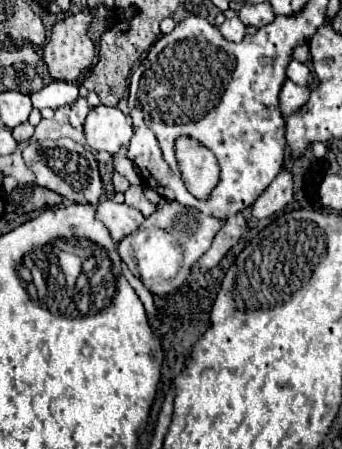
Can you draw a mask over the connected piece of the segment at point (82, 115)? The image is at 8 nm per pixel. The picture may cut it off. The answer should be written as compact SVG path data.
M78 98L70 108L72 108L72 110L70 110L70 124L72 124L74 128L80 128L80 126L84 124L88 112L90 112L86 98Z

